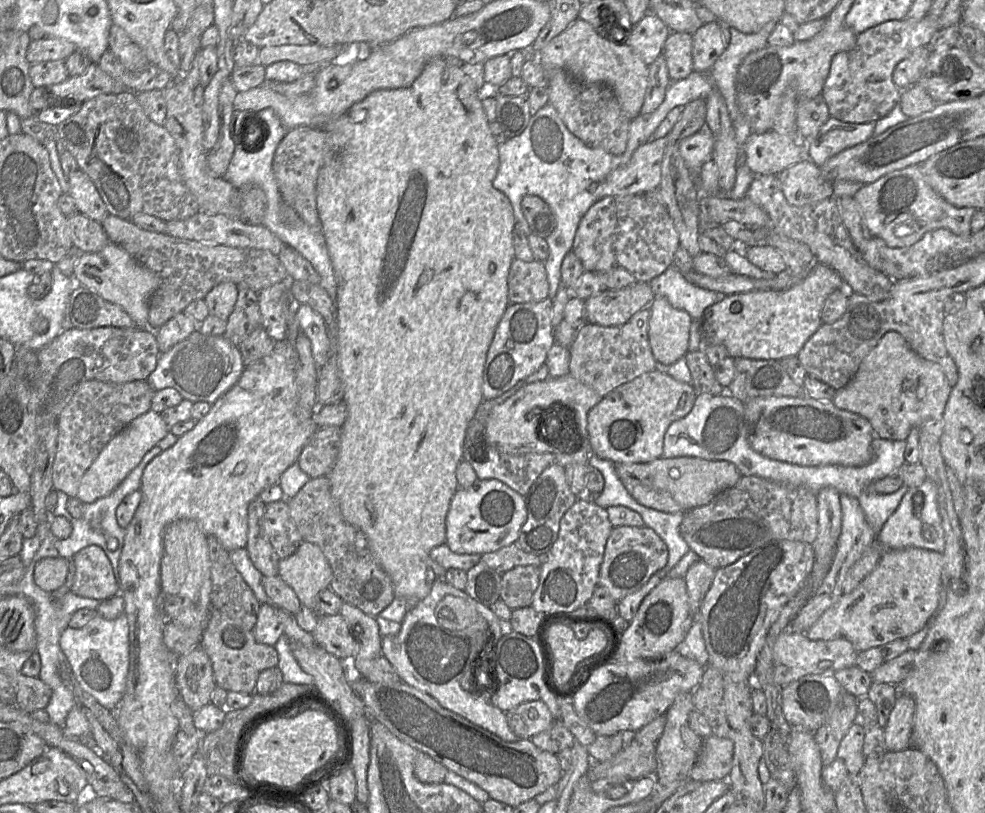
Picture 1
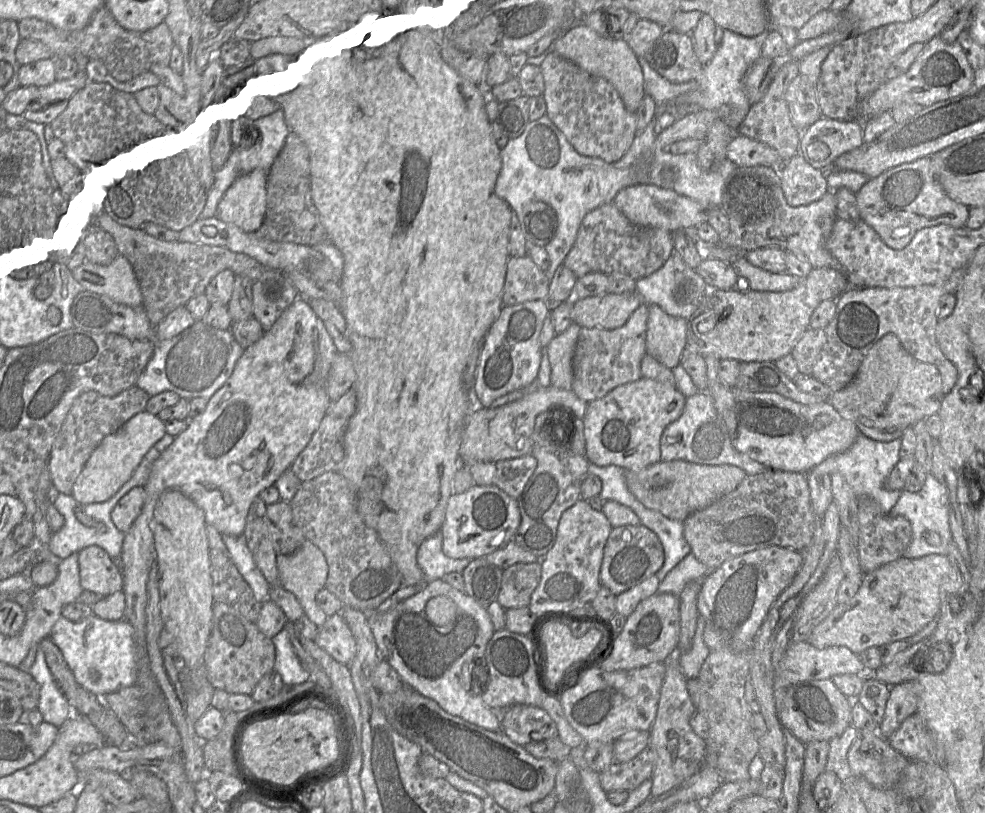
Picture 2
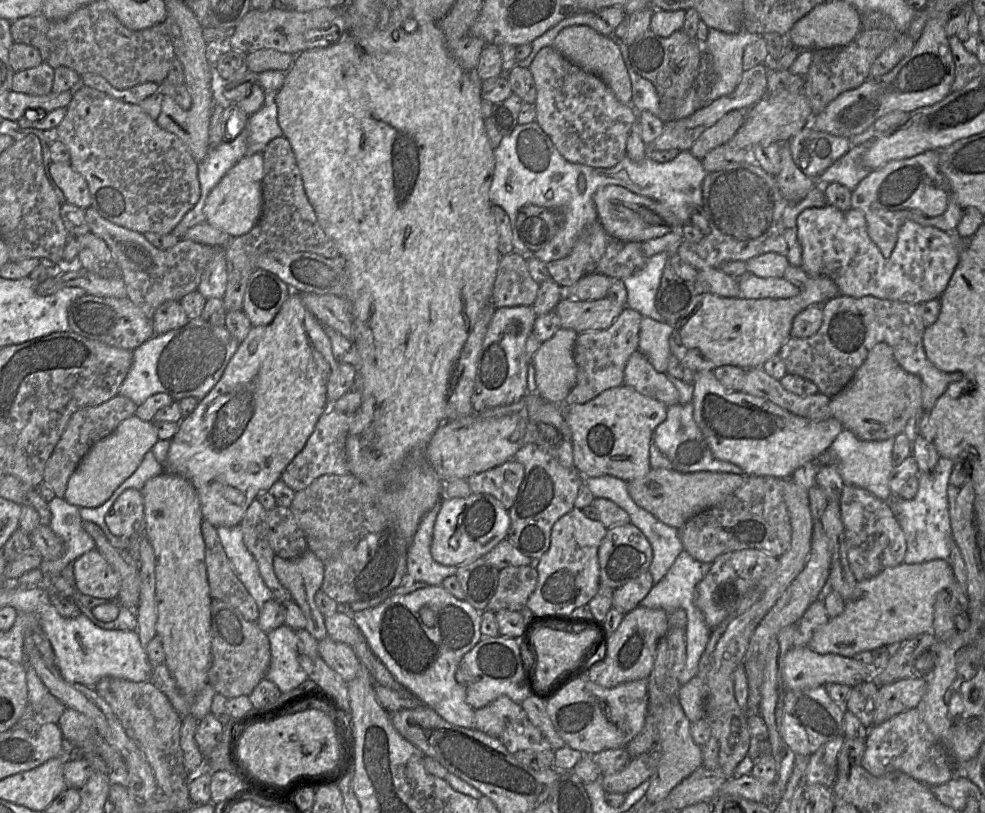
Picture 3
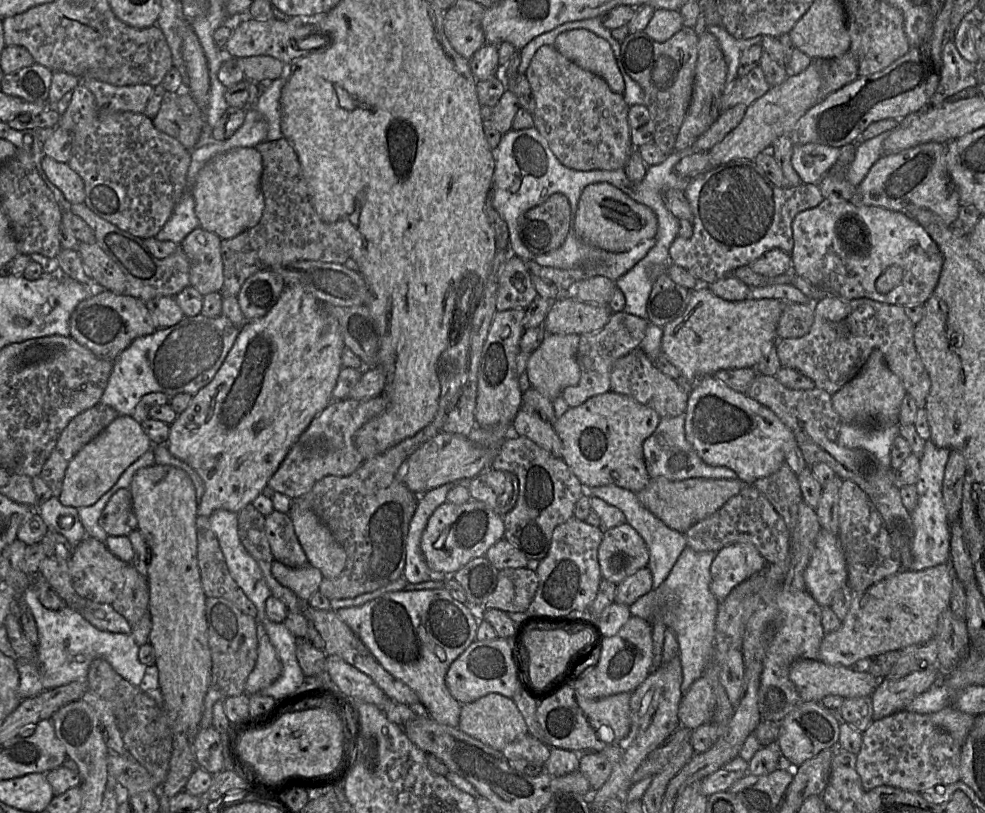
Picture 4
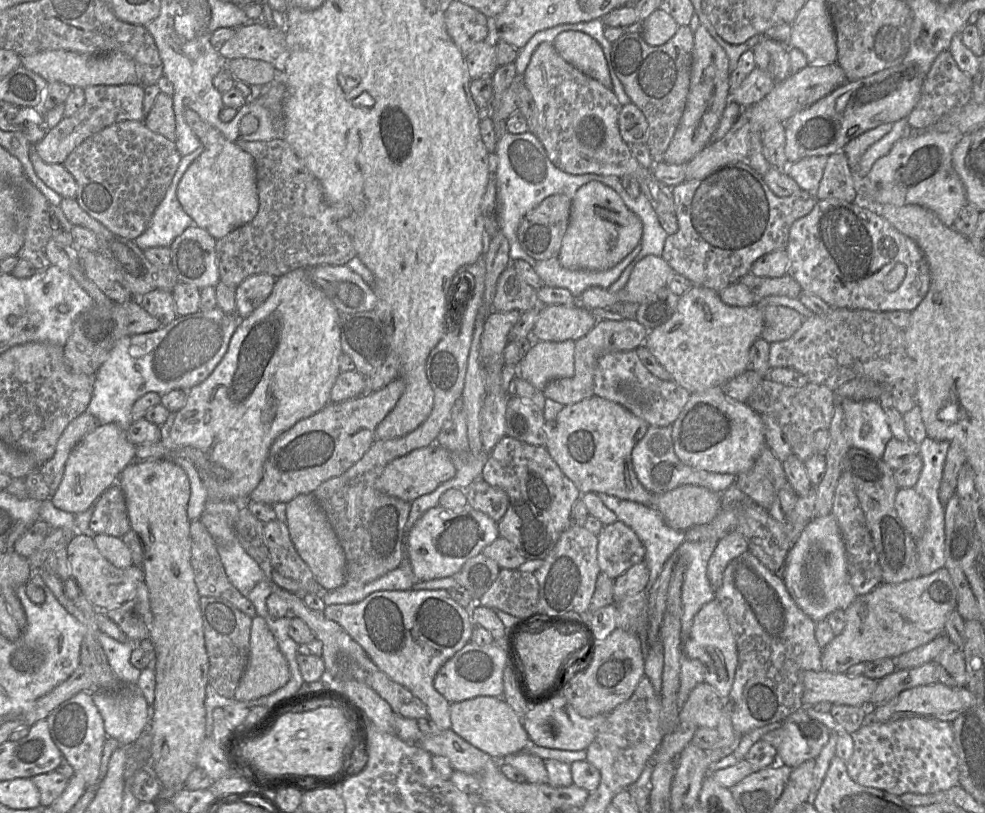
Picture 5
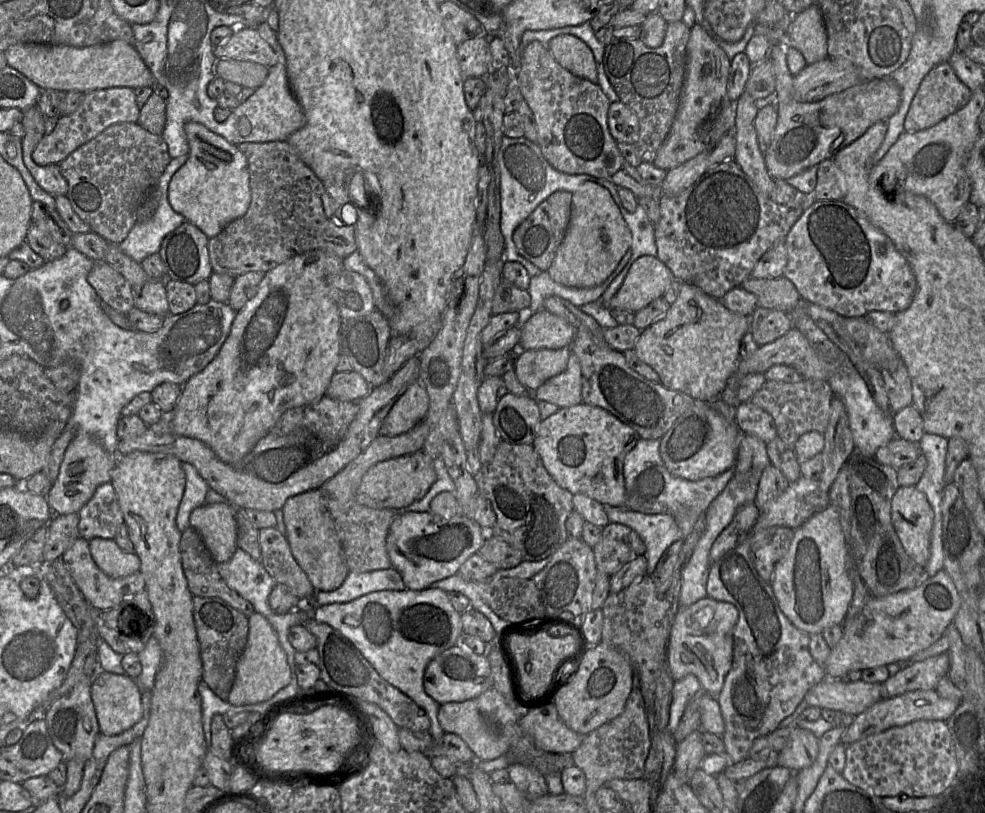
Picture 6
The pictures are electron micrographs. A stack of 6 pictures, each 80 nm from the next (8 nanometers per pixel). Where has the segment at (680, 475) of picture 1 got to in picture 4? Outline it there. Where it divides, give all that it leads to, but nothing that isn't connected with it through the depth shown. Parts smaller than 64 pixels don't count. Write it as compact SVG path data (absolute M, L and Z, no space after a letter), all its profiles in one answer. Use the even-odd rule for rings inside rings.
M656 477L650 478L648 485L636 495L640 502L669 528L684 533L692 525L720 509L740 492L743 485L740 479L690 478L671 481L665 477Z

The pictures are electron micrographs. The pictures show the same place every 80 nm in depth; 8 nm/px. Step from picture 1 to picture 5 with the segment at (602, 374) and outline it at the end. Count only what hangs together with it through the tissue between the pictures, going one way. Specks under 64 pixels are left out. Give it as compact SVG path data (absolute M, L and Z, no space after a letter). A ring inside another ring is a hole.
M634 318L629 319L599 319L593 329L576 341L574 352L575 373L570 378L551 380L542 390L547 399L561 404L571 405L594 395L594 375L598 360L610 352L636 350L644 344L648 330Z

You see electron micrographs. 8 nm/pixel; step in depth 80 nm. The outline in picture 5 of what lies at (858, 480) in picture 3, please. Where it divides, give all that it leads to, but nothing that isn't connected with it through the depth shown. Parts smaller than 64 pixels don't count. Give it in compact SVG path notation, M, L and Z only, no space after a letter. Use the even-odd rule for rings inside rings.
M843 399L837 402L845 415L852 447L882 459L893 435L878 401Z

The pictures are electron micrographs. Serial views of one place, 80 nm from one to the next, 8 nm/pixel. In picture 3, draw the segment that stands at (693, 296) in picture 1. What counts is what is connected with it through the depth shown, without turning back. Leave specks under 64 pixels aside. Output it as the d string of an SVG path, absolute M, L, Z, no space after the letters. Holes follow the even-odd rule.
M669 251L656 253L648 258L642 269L623 279L627 290L627 308L639 312L643 317L664 322L655 306L655 298L663 270L670 263L670 258Z

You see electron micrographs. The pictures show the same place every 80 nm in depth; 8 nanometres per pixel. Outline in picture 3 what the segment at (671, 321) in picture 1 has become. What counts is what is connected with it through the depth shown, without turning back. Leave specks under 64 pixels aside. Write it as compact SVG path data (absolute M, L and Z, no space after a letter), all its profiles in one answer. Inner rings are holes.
M651 317L642 319L638 350L661 373L666 373L668 363L672 358L669 346L672 331L671 324L657 321Z

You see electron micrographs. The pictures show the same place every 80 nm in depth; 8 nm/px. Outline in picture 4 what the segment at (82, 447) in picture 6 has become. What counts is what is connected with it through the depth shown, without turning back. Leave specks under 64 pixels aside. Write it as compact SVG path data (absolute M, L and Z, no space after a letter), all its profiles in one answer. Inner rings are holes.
M119 415L98 436L87 443L69 462L65 472L59 501L74 508L95 504L111 489L122 473L145 452L153 447L141 423L131 415Z

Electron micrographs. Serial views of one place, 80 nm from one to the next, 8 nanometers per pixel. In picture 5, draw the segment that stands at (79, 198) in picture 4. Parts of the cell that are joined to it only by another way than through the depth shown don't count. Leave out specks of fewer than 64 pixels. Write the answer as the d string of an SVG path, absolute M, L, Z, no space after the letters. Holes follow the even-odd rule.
M34 144L30 149L29 156L36 175L49 188L57 192L63 198L76 198L76 180L63 164L48 164L44 162L36 152Z

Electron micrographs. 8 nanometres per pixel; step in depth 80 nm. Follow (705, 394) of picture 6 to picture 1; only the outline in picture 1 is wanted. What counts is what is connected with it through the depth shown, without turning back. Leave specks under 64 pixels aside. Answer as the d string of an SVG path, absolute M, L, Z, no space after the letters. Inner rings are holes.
M814 263L807 276L785 290L760 290L726 295L723 300L705 309L701 318L702 348L707 345L723 345L728 356L750 359L780 360L797 356L806 341L822 325L821 312L827 297L836 290L845 288L841 275L834 269Z

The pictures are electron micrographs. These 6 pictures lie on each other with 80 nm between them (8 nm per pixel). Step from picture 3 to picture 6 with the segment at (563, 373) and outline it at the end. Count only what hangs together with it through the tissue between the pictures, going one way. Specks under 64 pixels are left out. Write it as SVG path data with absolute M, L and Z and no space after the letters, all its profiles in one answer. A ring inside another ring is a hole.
M569 346L561 349L520 350L513 369L518 380L529 391L535 391L545 381L566 370L570 355Z

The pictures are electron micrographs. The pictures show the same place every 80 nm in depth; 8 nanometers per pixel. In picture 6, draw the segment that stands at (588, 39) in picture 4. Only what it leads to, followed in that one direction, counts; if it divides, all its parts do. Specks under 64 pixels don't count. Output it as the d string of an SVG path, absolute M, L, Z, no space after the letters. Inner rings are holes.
M562 34L548 43L554 59L573 75L597 84L597 65L592 50L581 39Z

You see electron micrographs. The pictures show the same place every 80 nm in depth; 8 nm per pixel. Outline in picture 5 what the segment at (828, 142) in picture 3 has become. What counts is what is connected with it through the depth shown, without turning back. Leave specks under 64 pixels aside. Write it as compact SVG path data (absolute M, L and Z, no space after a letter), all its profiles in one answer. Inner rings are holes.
M810 156L787 163L783 172L788 174L802 190L815 192L821 181L828 156Z

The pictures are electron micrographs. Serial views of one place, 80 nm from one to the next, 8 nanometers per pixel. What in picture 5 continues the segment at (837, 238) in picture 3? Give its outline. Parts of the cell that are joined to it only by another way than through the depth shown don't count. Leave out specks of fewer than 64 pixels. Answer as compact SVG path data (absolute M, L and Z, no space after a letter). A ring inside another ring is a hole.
M837 198L818 200L808 214L792 224L785 250L788 255L787 274L798 282L802 291L821 298L831 308L911 312L923 300L930 286L929 265L916 242L860 202ZM898 263L905 265L905 277L896 290L887 291L883 286L884 278Z

